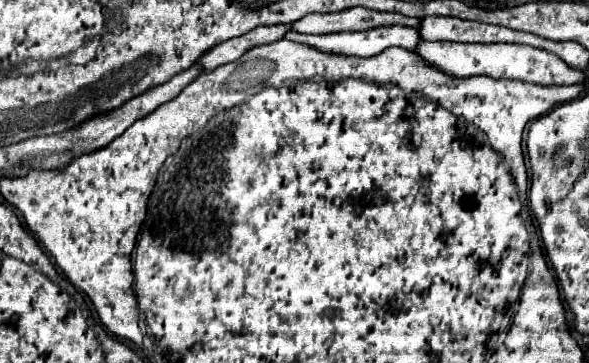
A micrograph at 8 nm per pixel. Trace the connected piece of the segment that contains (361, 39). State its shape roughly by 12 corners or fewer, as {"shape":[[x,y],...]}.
{"shape":[[413,27],[285,39],[323,53],[373,57],[389,47],[413,51],[421,37]]}

